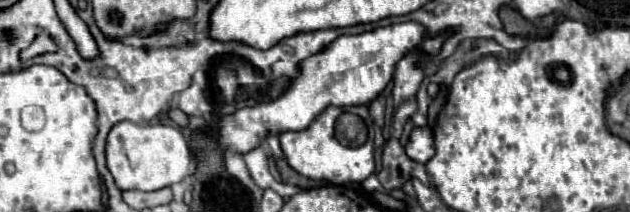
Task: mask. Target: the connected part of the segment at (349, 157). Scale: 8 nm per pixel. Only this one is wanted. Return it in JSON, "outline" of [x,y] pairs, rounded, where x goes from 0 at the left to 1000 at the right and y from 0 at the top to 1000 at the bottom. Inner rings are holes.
{"outline":[[[521,500],[514,528],[502,547],[502,566],[473,623],[448,623],[444,632],[444,689],[451,717],[454,764],[479,830],[495,840],[495,849],[521,849],[527,868],[549,868],[549,858],[575,858],[594,811],[594,613],[590,613],[590,557],[584,538],[581,500]],[[543,528],[559,528],[578,557],[587,632],[584,670],[575,689],[543,689],[530,651],[530,575]]]}

